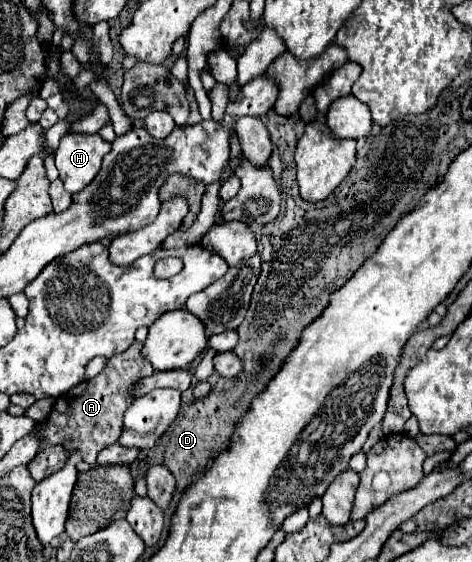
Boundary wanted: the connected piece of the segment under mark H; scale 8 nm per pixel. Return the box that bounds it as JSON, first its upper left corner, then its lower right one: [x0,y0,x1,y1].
[55,133,111,195]

